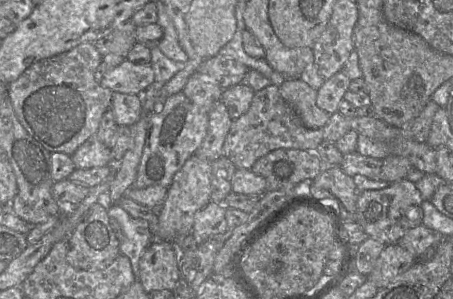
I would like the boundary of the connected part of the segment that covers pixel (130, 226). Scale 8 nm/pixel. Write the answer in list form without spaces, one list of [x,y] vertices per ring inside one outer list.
[[[117,204],[109,205],[107,213],[118,224],[120,254],[129,258],[135,280],[139,280],[139,260],[154,240],[150,225],[143,219],[133,218]]]

